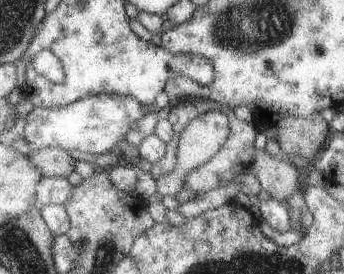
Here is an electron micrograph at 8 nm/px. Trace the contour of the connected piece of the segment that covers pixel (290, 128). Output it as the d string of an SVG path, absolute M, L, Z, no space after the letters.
M319 113L308 117L285 116L275 120L277 130L276 143L285 157L288 154L299 155L311 162L325 145L328 125Z

